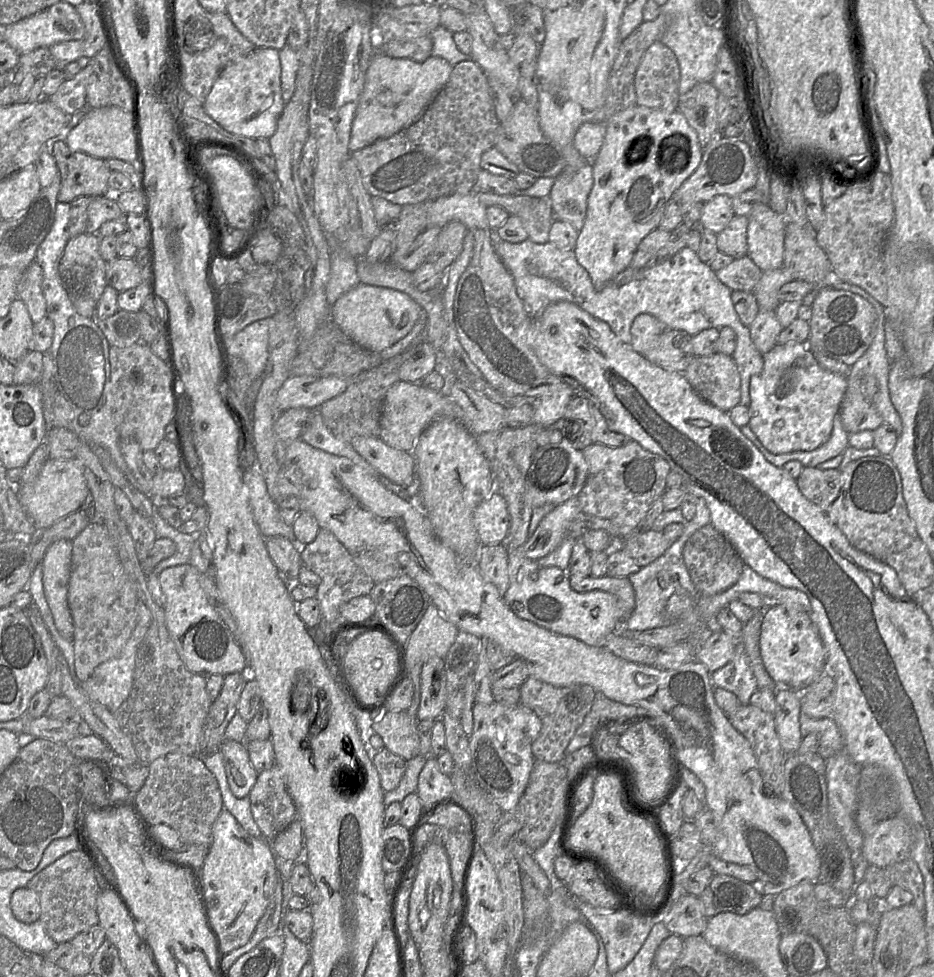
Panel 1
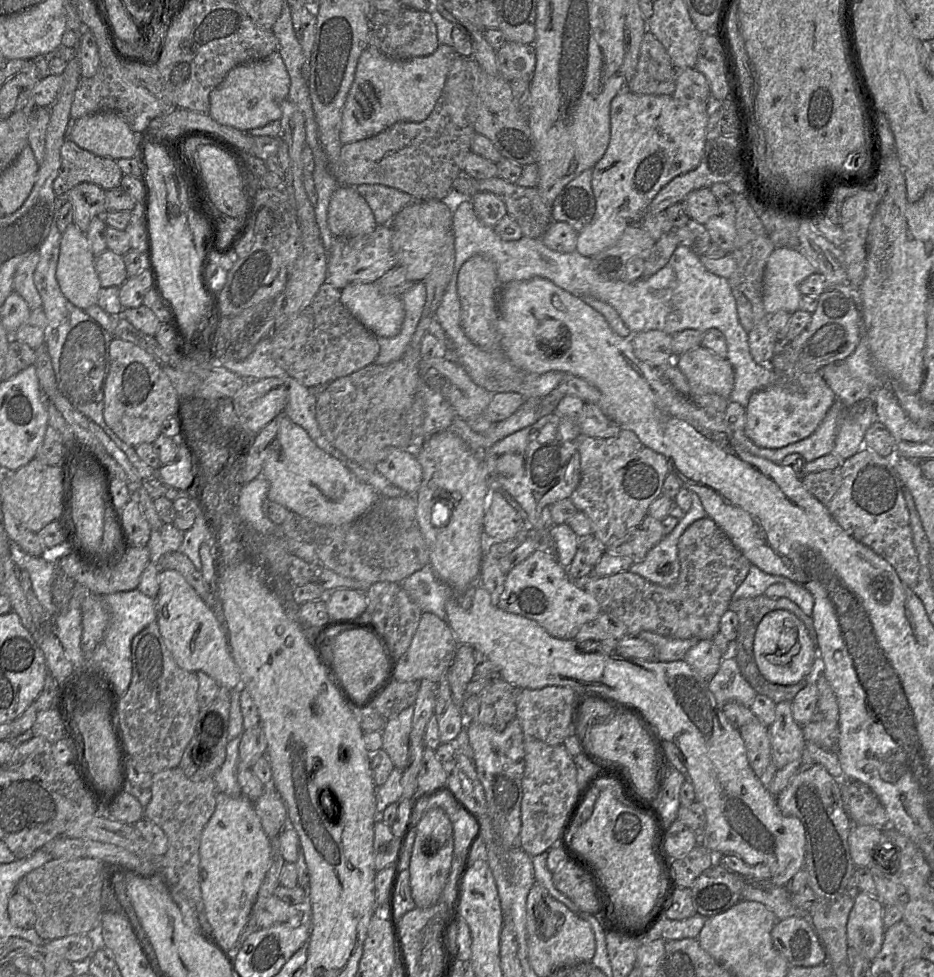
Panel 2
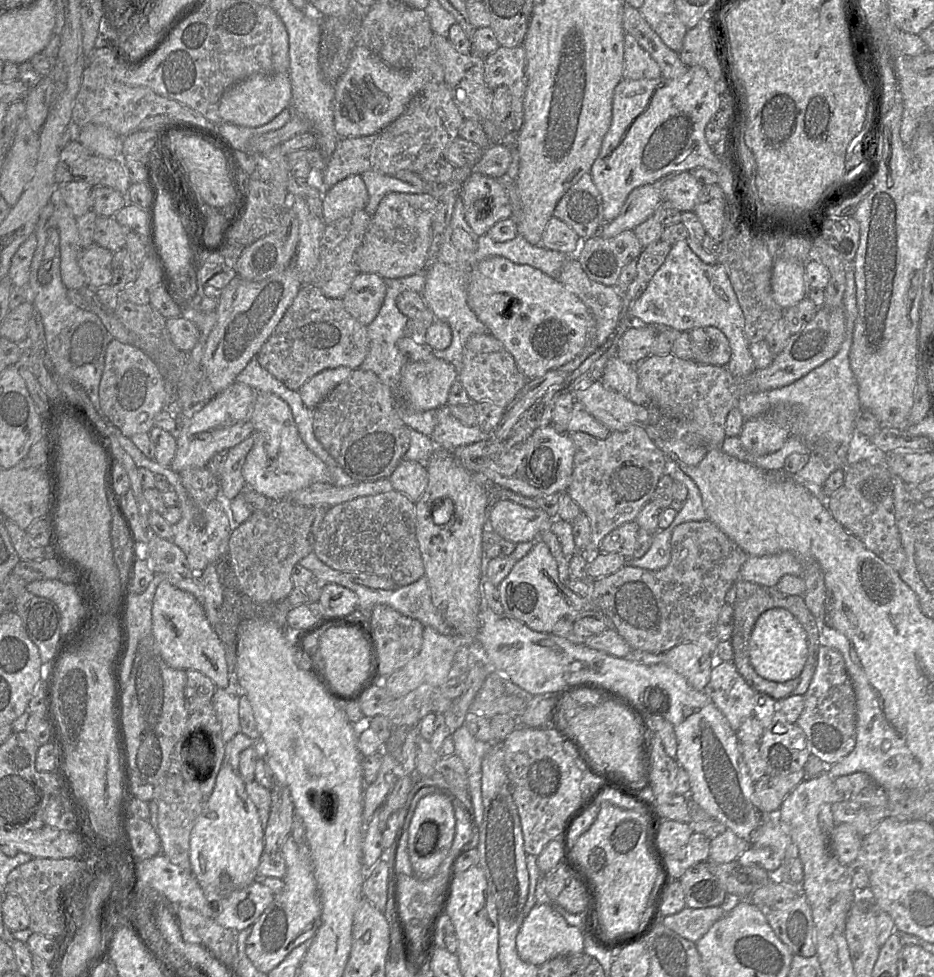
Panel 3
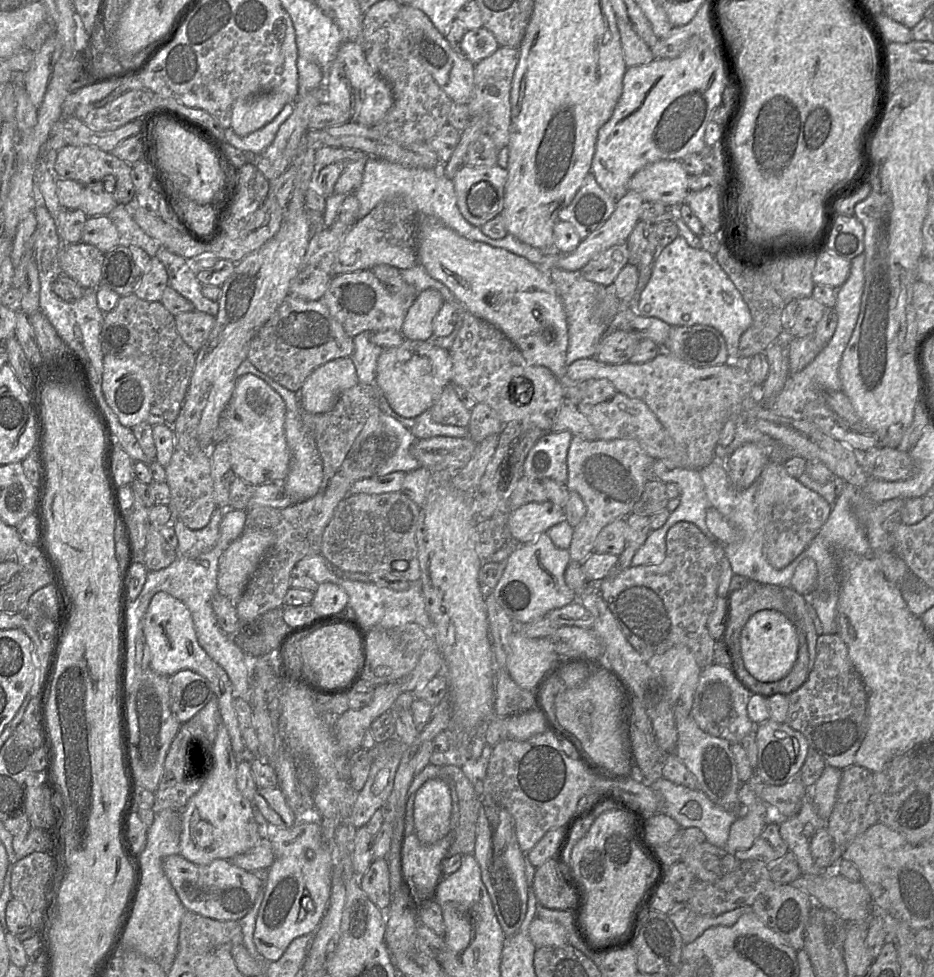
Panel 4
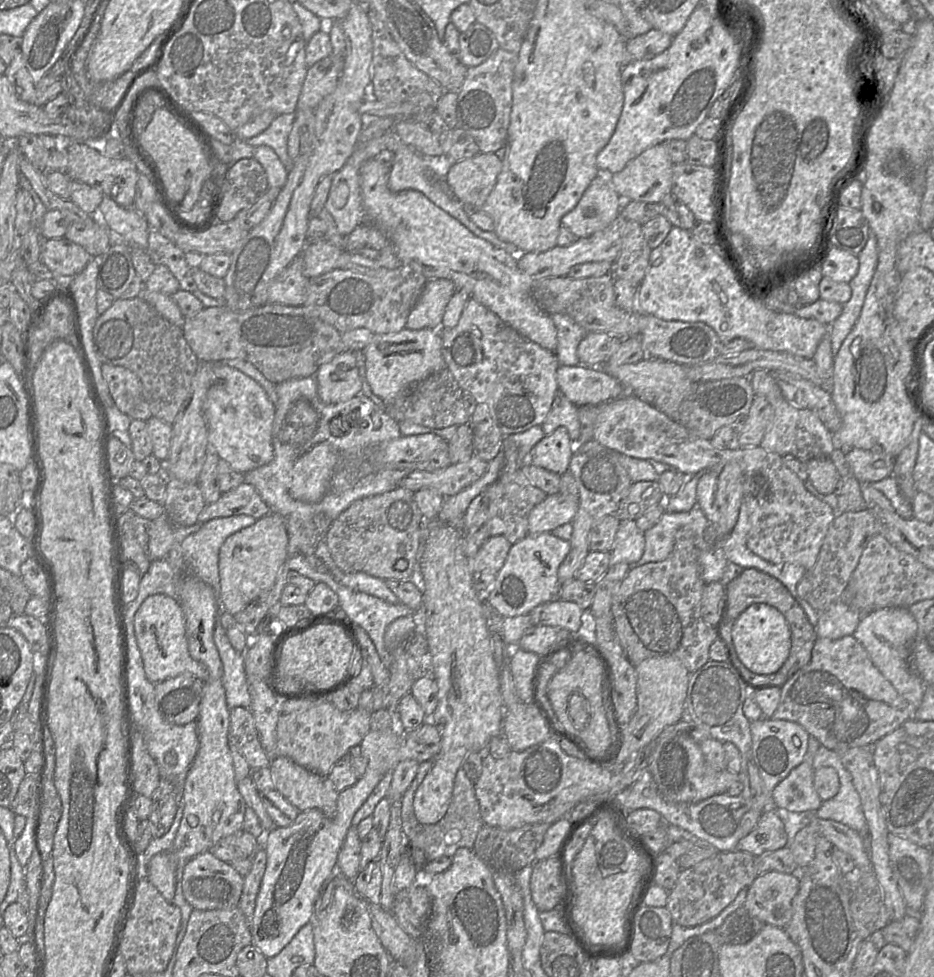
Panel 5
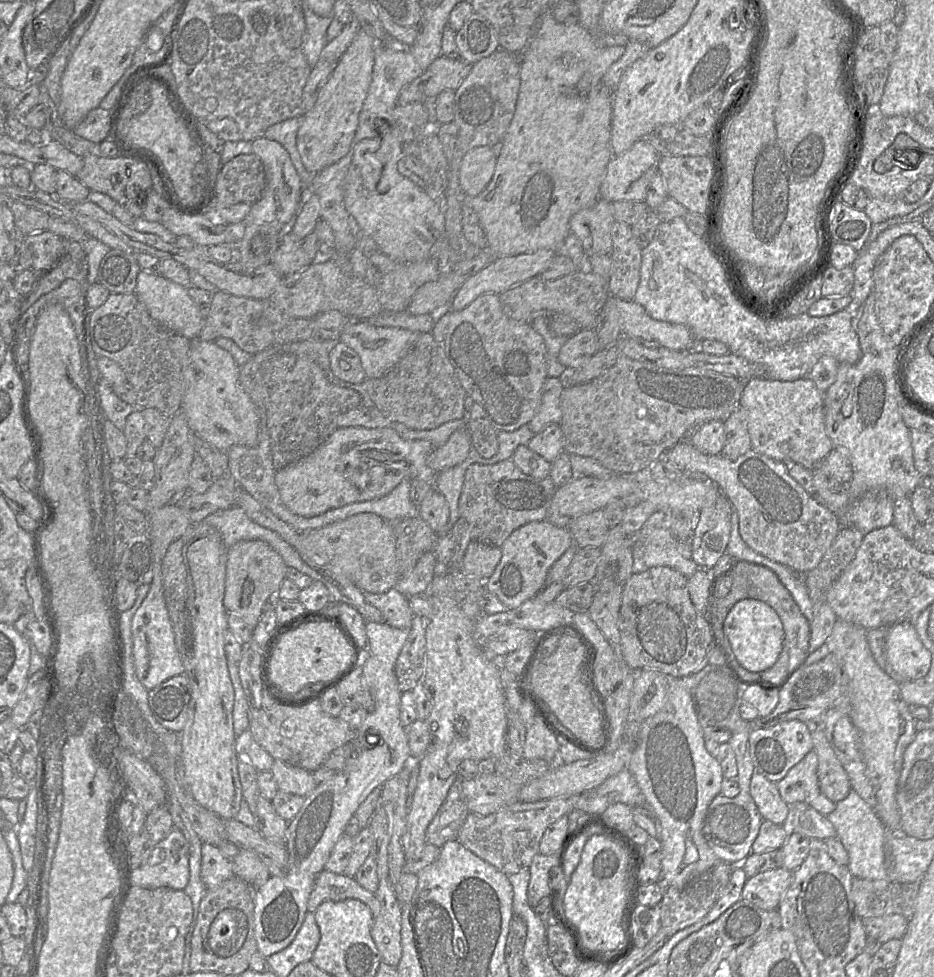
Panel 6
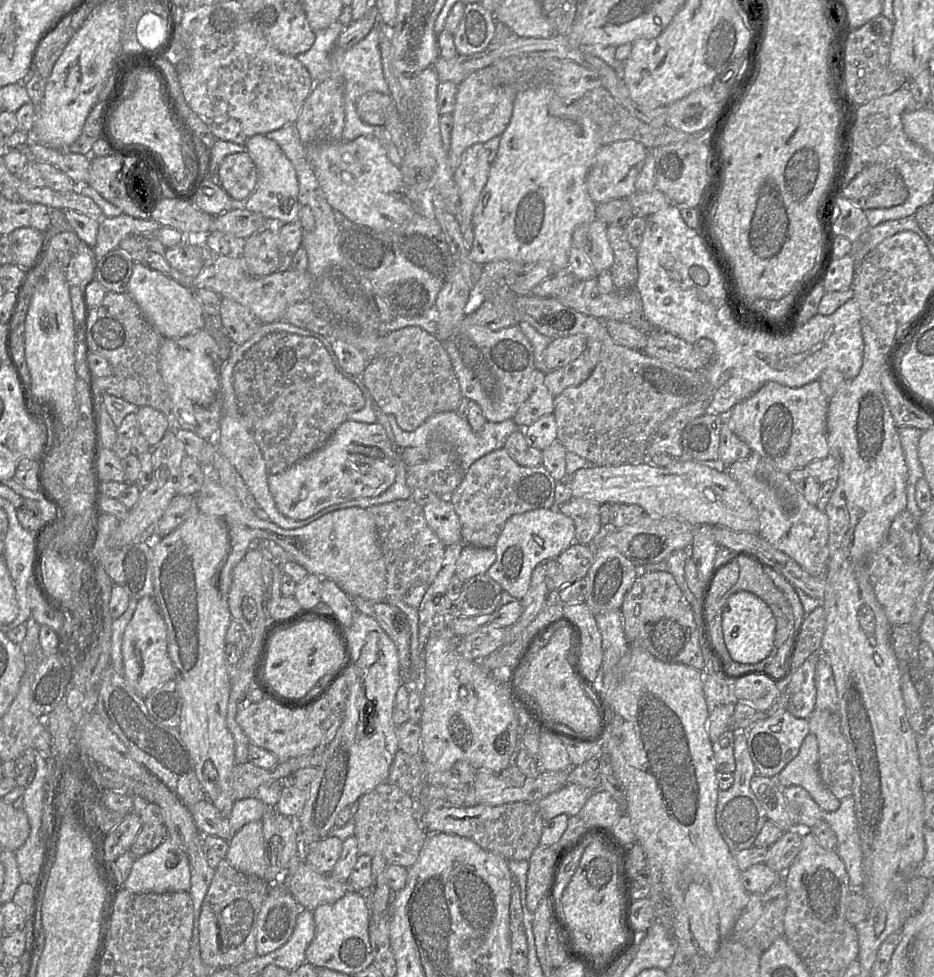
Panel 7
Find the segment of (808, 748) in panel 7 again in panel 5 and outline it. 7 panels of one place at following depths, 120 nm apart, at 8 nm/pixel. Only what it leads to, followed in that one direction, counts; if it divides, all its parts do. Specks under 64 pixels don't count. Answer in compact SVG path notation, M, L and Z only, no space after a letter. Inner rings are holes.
M801 762L772 791L772 805L792 813L814 814L823 801L814 787L812 763Z

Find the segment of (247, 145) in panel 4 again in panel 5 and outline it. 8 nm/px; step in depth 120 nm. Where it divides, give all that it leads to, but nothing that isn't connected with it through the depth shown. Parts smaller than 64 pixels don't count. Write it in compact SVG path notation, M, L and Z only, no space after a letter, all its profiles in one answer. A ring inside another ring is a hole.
M295 113L281 114L262 133L246 140L252 146L266 145L271 147L281 162L290 171L293 161L288 155L288 137L291 132Z

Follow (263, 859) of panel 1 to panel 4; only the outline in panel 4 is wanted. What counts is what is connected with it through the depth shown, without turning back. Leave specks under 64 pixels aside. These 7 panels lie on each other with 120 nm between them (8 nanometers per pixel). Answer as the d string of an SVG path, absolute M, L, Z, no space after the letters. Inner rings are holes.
M222 722L217 728L213 752L213 770L200 790L181 810L180 855L197 865L207 865L215 859L231 860L237 854L254 847L261 838L253 816L254 806L237 787L237 759Z

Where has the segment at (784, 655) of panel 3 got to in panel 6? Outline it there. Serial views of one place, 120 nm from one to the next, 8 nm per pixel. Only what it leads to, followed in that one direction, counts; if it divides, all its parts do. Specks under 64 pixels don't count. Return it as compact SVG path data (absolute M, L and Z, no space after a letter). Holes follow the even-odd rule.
M756 599L738 601L724 622L724 638L738 663L750 672L762 672L777 661L784 644L785 632L777 612L767 603Z

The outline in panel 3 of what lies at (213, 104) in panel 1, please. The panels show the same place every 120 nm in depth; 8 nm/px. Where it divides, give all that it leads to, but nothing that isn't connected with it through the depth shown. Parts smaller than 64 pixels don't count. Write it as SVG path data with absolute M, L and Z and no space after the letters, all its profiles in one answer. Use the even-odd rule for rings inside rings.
M289 73L254 74L227 89L221 97L219 115L223 122L258 127L274 119L291 103Z

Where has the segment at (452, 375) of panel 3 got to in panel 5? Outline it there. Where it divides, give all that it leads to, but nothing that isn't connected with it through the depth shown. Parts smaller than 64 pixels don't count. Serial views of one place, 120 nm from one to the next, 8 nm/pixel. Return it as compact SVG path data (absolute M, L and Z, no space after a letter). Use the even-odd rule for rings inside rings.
M405 327L395 333L374 334L362 351L365 355L367 382L372 392L386 404L394 404L418 383L446 367L442 340L436 329L410 330Z

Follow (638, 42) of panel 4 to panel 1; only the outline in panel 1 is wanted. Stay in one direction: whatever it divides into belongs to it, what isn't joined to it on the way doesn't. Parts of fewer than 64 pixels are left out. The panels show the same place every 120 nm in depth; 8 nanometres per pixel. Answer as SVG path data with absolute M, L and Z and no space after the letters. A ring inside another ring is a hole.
M661 41L644 53L634 77L636 104L665 112L678 108L680 68L675 54Z

